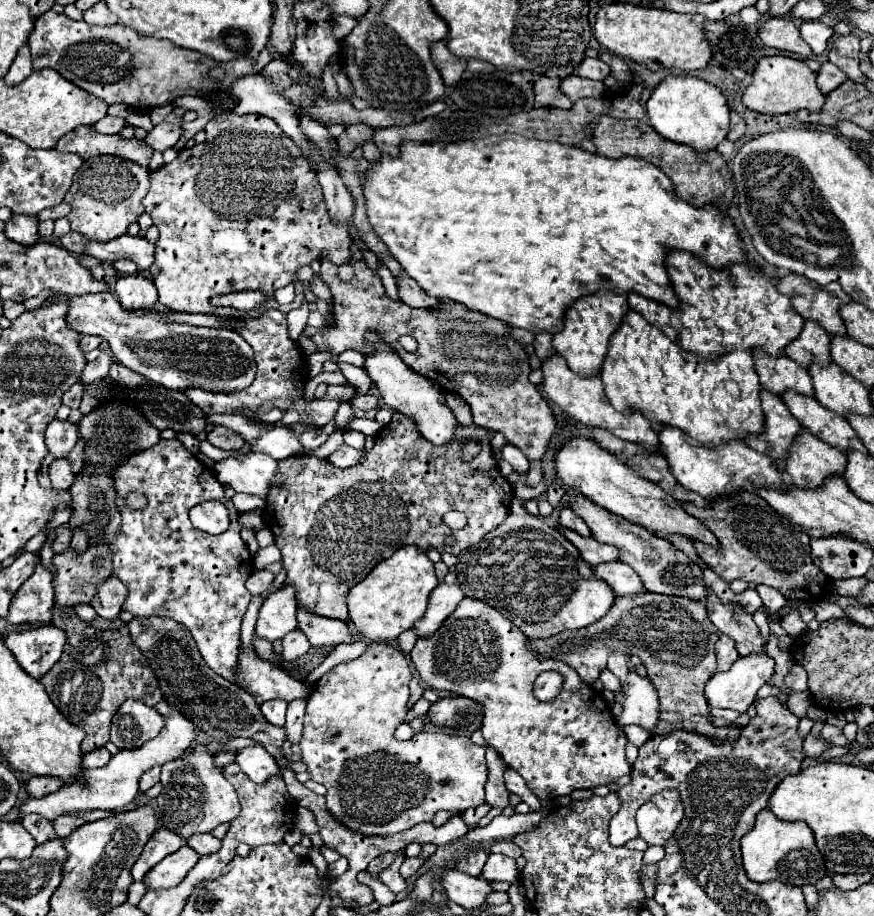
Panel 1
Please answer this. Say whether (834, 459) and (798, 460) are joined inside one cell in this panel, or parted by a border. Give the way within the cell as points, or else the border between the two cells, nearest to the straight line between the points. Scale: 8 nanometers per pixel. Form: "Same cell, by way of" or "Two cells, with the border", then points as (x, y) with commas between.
Same cell, by way of (826, 467), (804, 459)

